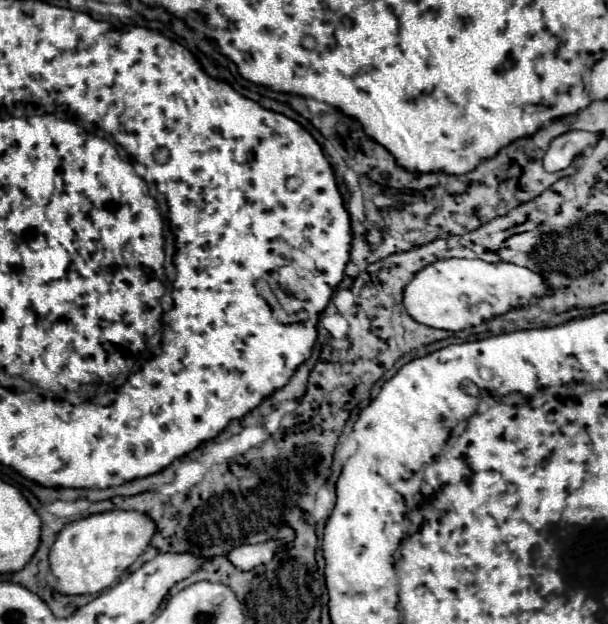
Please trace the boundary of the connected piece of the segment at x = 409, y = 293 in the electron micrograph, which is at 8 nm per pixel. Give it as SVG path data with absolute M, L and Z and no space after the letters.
M448 258L422 268L412 278L404 290L404 306L408 314L424 326L460 332L472 326L480 326L510 310L532 306L538 298L548 294L552 294L548 282L524 266L508 262L488 264L484 260Z

